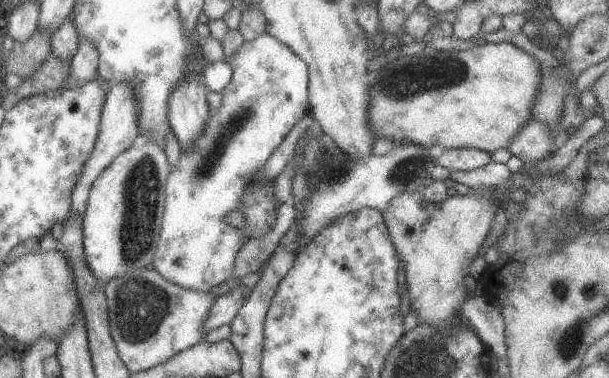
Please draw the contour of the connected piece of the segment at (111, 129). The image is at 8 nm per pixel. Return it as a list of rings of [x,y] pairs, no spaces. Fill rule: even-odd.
[[[116,82],[109,85],[110,91],[105,93],[102,104],[98,133],[92,151],[84,160],[82,171],[76,180],[72,191],[70,192],[70,214],[81,216],[85,210],[87,195],[92,182],[98,174],[114,159],[119,153],[122,153],[127,147],[130,147],[134,141],[139,138],[136,116],[137,107],[133,97],[133,88],[128,82]]]

